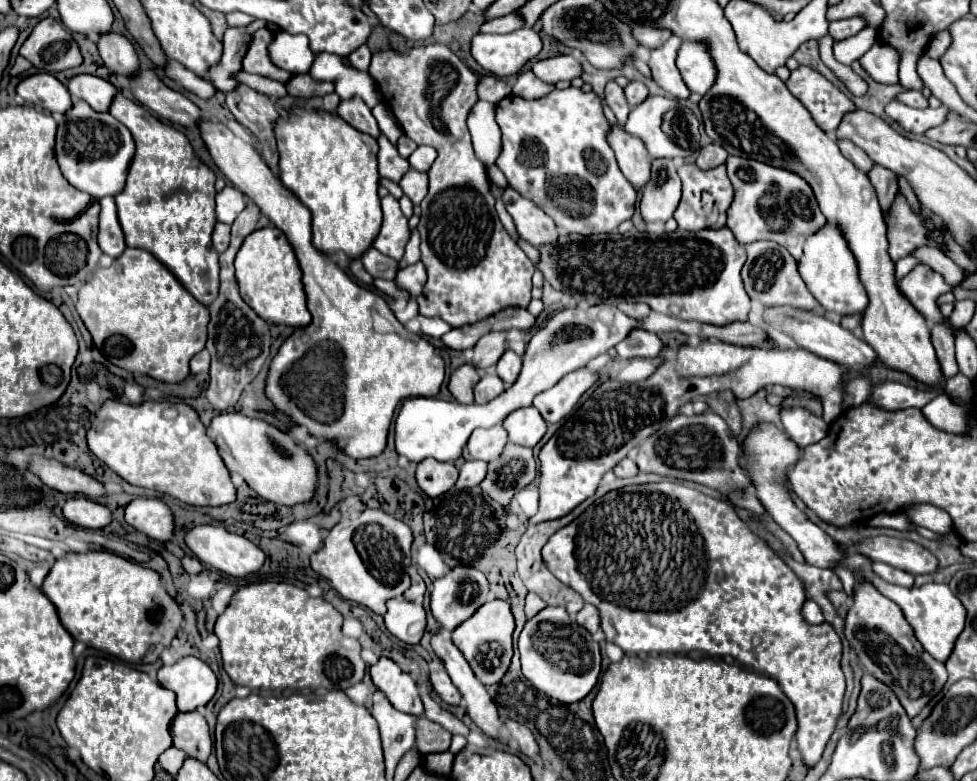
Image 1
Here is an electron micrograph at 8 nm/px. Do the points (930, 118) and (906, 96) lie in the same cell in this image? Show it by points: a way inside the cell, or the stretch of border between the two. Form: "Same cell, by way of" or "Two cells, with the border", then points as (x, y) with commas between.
Two cells, with the border (894, 100), (899, 100), (900, 102), (903, 102), (903, 105), (908, 105), (909, 107), (914, 108), (927, 108), (928, 106)

